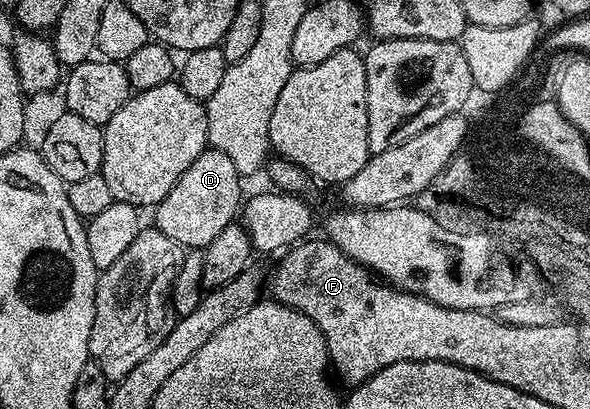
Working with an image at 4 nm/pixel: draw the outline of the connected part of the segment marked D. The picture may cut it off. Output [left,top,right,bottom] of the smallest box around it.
[153,146,244,249]

